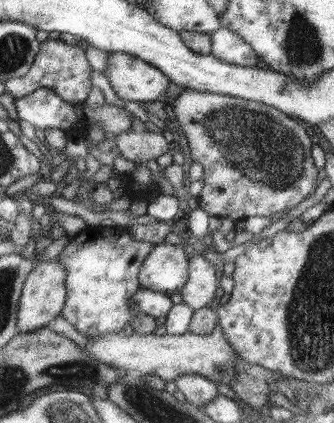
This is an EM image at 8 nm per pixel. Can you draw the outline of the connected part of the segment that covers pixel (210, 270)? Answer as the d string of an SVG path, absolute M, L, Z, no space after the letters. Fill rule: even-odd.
M195 253L187 260L187 279L181 288L182 303L193 310L214 306L216 270L202 253Z

